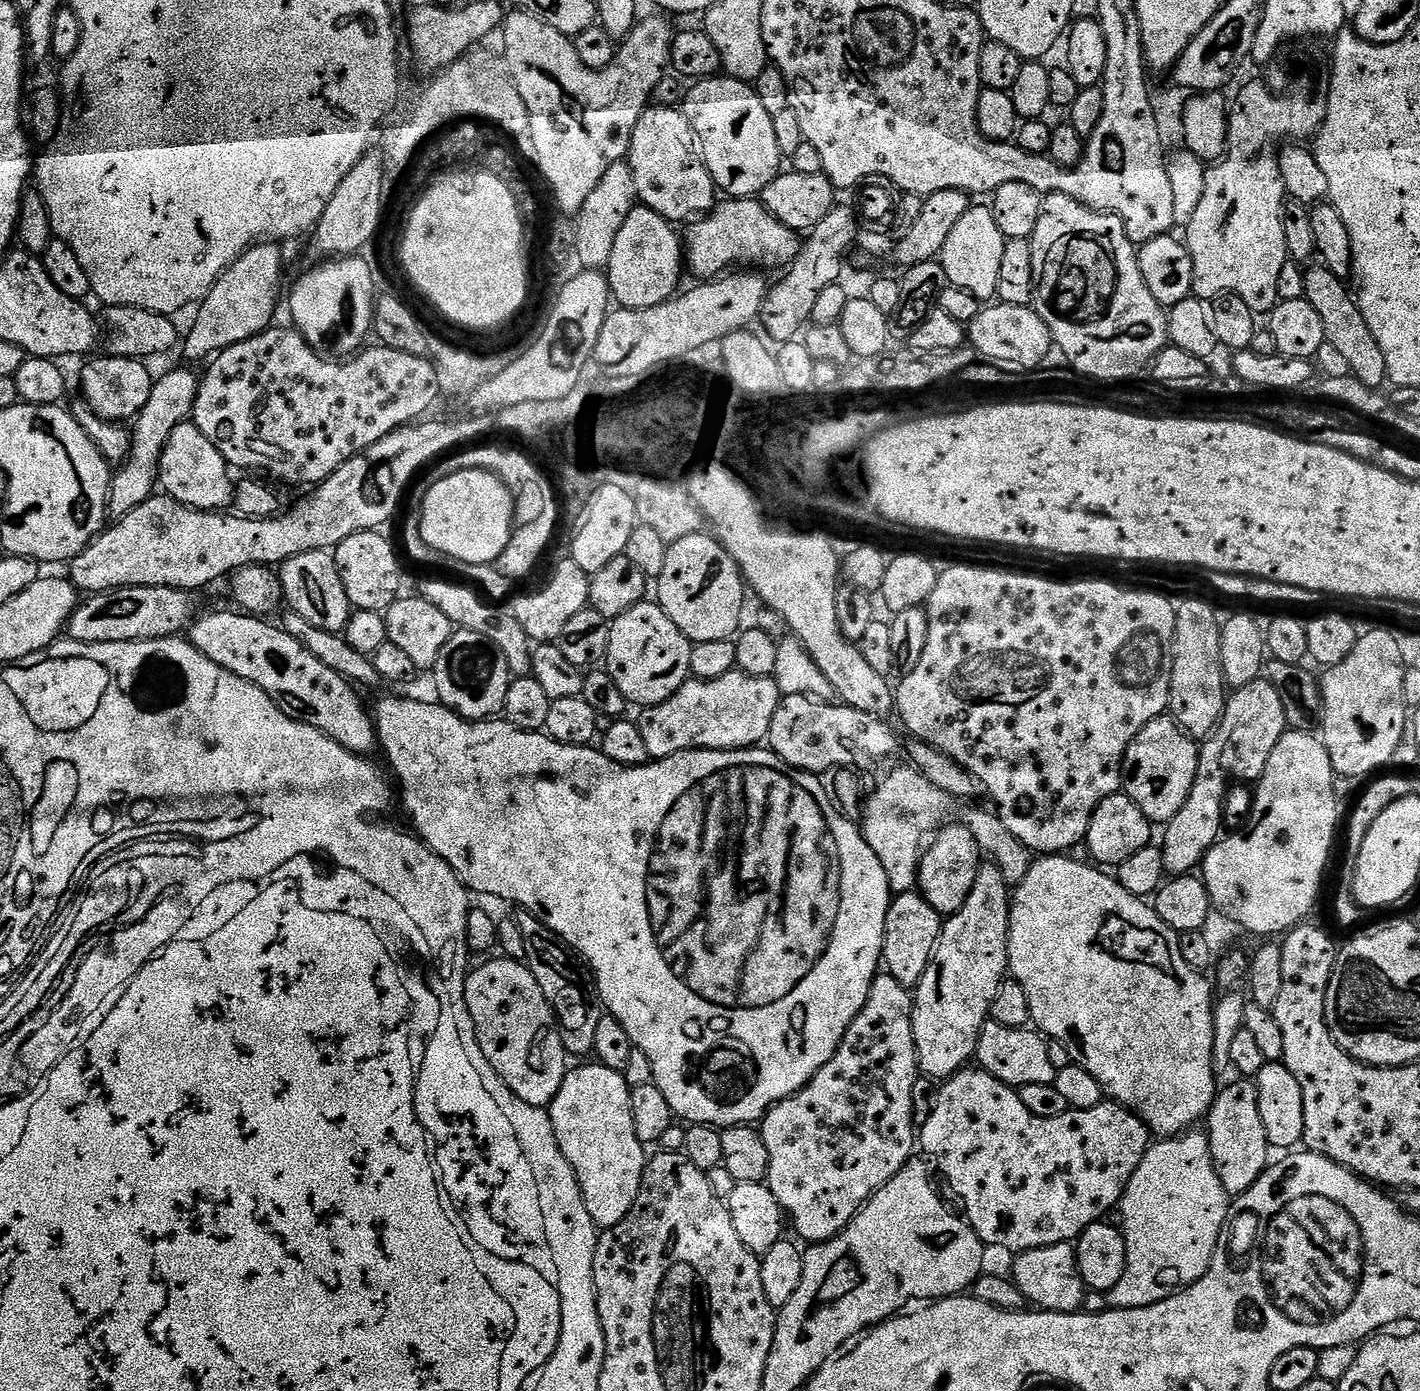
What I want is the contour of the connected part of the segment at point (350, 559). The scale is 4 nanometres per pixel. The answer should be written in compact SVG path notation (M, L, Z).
M380 530L350 534L350 538L346 538L342 541L342 543L334 550L336 565L338 566L338 574L342 578L342 586L346 586L346 596L350 598L353 609L374 610L375 612L387 613L390 605L394 601L401 599L400 560L396 557L395 546L383 536L384 534L385 533Z

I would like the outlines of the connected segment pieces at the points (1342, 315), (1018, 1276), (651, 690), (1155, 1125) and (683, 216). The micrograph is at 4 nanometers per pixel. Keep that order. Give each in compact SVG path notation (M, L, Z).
M1309 267L1304 274L1304 299L1310 302L1310 306L1314 306L1318 318L1322 318L1325 345L1340 355L1341 362L1348 367L1345 369L1354 379L1364 383L1368 388L1379 389L1379 384L1388 380L1386 354L1382 354L1374 334L1370 334L1370 326L1366 326L1366 318L1362 318L1357 297L1353 293L1352 296L1348 293L1349 285L1339 280L1329 268L1311 268Z
M1071 1243L1055 1244L1054 1246L1042 1246L1034 1250L1026 1250L1015 1257L1010 1271L1012 1283L1018 1286L1025 1301L1029 1305L1046 1312L1079 1312L1084 1306L1086 1289L1084 1279L1080 1276L1078 1262L1076 1261L1076 1249Z
M659 603L635 604L633 608L626 610L626 614L611 621L611 626L606 671L614 678L614 682L618 682L618 690L622 690L629 705L640 704L639 706L649 708L666 702L666 698L670 698L688 681L693 641L689 640L686 634L682 634L682 630L678 630L674 622L670 622L667 614L660 609Z
M1044 854L1033 859L1026 878L1022 878L1022 882L1015 885L1010 896L1008 971L1011 979L1018 981L1022 990L1026 990L1032 1015L1031 1023L1048 1040L1062 1042L1062 1046L1070 1050L1072 1062L1082 1066L1086 1074L1092 1075L1098 1081L1098 1086L1102 1086L1109 1101L1121 1104L1122 1107L1136 1113L1153 1137L1178 1136L1181 1132L1195 1129L1199 1125L1196 1123L1199 1120L1201 1123L1207 1117L1218 1091L1218 1083L1216 1084L1218 1071L1212 1064L1215 1016L1213 981L1211 979L1208 981L1209 977L1205 973L1186 966L1186 958L1182 958L1178 933L1170 926L1166 926L1162 918L1158 918L1155 907L1147 899L1130 894L1130 890L1126 890L1118 883L1115 875L1108 873L1107 876L1104 872L1107 871L1082 860L1073 860L1068 854Z
M649 106L638 118L638 126L632 131L632 141L626 157L628 169L634 174L634 186L639 203L643 207L654 210L669 222L676 220L691 221L712 211L718 203L718 189L712 181L708 167L704 165L704 157L698 151L696 132L692 129L692 121L684 117L679 107L662 108Z

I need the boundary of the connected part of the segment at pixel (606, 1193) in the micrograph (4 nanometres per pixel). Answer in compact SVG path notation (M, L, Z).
M599 1062L584 1064L581 1068L565 1071L564 1081L558 1094L552 1099L547 1109L552 1119L554 1134L566 1162L574 1170L578 1178L580 1193L586 1206L586 1214L596 1223L597 1229L613 1228L630 1214L634 1202L638 1198L638 1190L642 1186L644 1165L646 1163L645 1144L640 1141L634 1130L634 1114L632 1113L632 1089L624 1080L623 1072L615 1072Z

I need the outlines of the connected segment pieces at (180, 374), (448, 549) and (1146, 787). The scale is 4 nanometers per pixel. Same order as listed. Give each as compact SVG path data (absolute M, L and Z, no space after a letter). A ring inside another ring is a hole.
M176 368L153 383L146 406L136 415L130 428L132 449L119 465L120 472L118 468L112 483L108 485L108 515L113 521L126 518L130 510L138 510L138 506L142 506L142 502L146 502L157 491L162 450L176 427L191 417L194 402L198 398L200 379L188 368Z
M466 470L442 478L422 506L422 538L434 552L461 564L491 564L506 550L514 527L514 492L494 472Z
M1171 715L1159 716L1150 721L1130 742L1124 755L1122 792L1132 799L1134 806L1146 814L1153 825L1164 826L1182 810L1194 778L1198 774L1200 750L1197 741L1189 736Z

